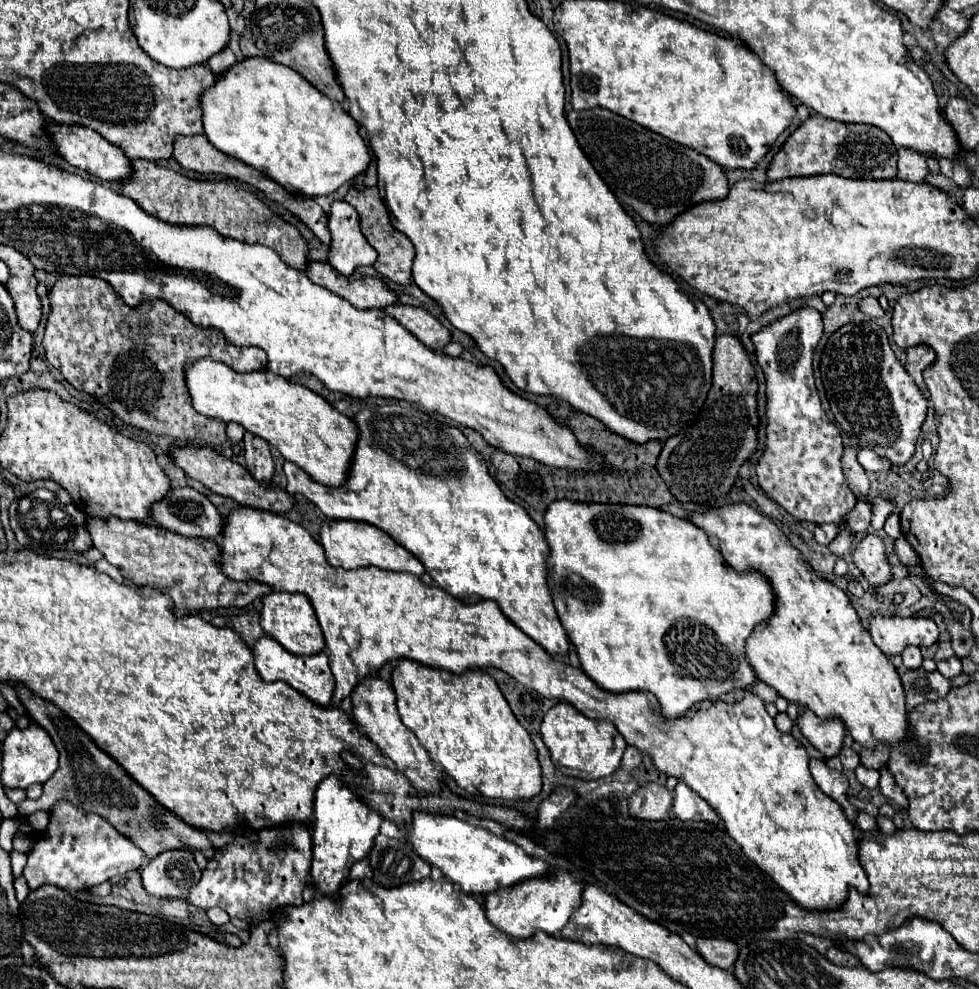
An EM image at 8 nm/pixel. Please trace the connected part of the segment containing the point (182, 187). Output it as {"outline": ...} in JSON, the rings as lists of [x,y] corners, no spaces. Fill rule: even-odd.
{"outline":[[[131,160],[131,166],[131,176],[119,182],[121,194],[133,198],[147,214],[171,224],[207,224],[221,232],[221,236],[243,240],[249,244],[259,242],[273,248],[285,264],[301,272],[309,262],[307,244],[299,230],[275,216],[253,192],[223,180],[191,180],[175,170],[163,168],[149,160]]]}

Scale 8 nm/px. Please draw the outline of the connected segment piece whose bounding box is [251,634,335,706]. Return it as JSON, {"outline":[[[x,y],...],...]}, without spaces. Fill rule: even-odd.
{"outline":[[[263,634],[253,644],[251,652],[255,656],[255,668],[265,682],[283,680],[283,682],[291,684],[297,692],[307,696],[311,702],[315,702],[319,706],[329,706],[331,704],[331,692],[333,692],[333,686],[335,686],[335,678],[331,676],[331,668],[327,664],[327,654],[325,652],[319,652],[319,654],[313,654],[313,656],[295,656],[295,654],[287,652],[279,642],[275,642],[267,634]]]}

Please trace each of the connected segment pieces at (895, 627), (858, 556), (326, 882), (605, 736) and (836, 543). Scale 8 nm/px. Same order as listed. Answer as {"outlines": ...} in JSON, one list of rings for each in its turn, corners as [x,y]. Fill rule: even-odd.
{"outlines":[[[[873,616],[869,622],[869,632],[877,648],[887,654],[895,656],[901,654],[905,646],[933,646],[939,638],[939,628],[931,618],[911,616],[911,618],[887,618],[887,616]]],[[[867,534],[853,548],[853,564],[869,580],[873,588],[885,586],[891,580],[891,564],[885,556],[883,540],[875,534]]],[[[327,776],[315,790],[313,800],[313,868],[309,882],[317,886],[319,892],[337,898],[341,884],[349,878],[347,872],[353,862],[363,860],[371,852],[371,844],[379,834],[383,816],[367,806],[355,790],[349,788],[341,776]]],[[[557,702],[541,722],[541,736],[545,746],[551,752],[551,760],[557,766],[579,770],[587,780],[603,778],[613,774],[619,768],[619,762],[625,752],[625,738],[619,730],[607,720],[591,720],[575,710],[569,702]]],[[[843,530],[843,532],[833,540],[833,544],[829,544],[829,550],[831,550],[833,554],[837,554],[837,556],[847,556],[847,554],[851,552],[853,540],[855,540],[855,536],[853,536],[851,532]]]]}

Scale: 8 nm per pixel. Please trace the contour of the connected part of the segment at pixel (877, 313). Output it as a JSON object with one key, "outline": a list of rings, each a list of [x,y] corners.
{"outline":[[[867,296],[867,298],[859,300],[859,308],[867,316],[873,316],[873,318],[881,318],[883,316],[883,308],[879,306],[877,298],[873,298],[873,296]]]}

